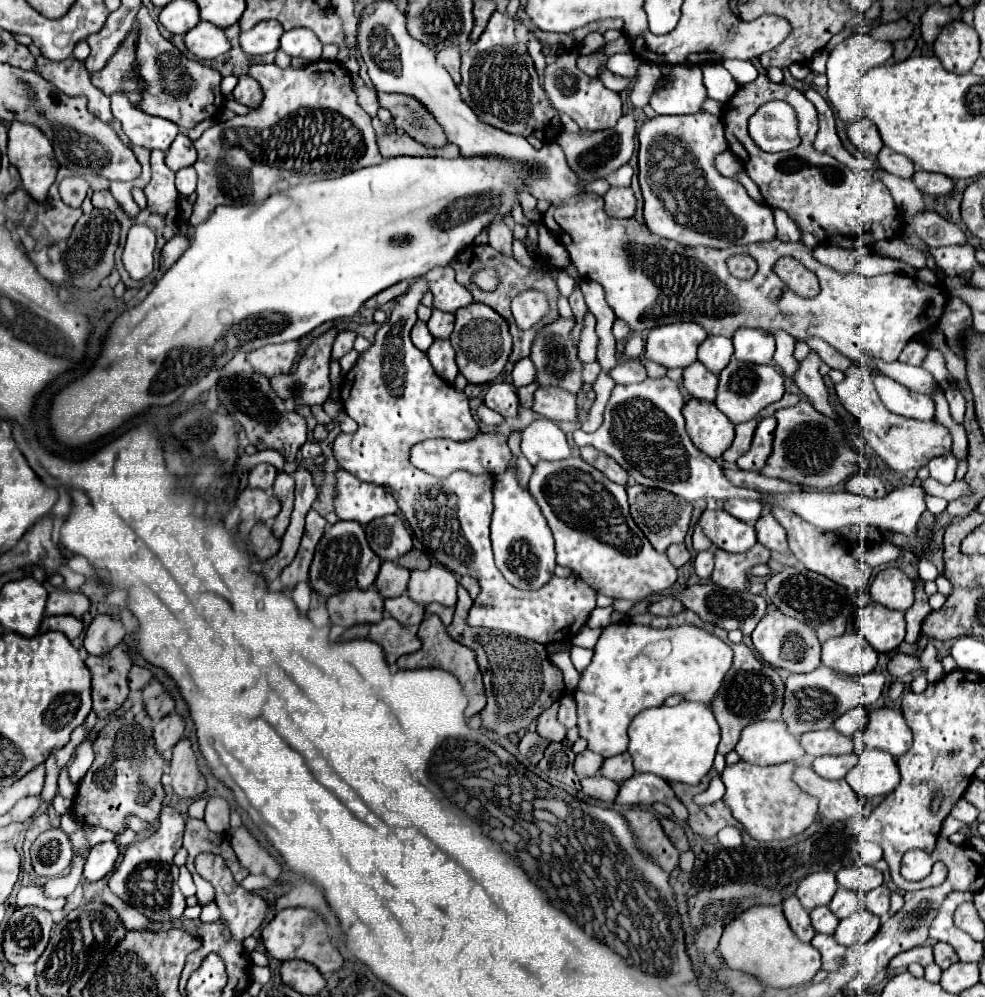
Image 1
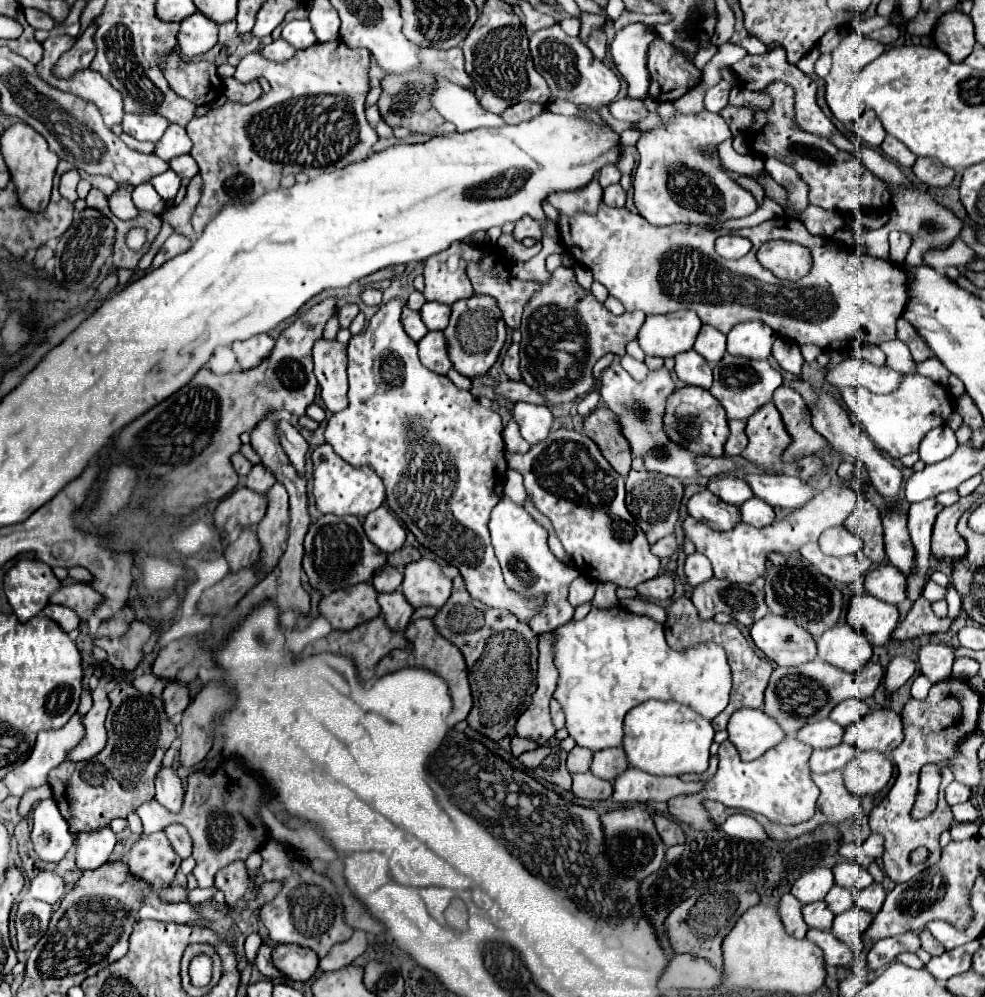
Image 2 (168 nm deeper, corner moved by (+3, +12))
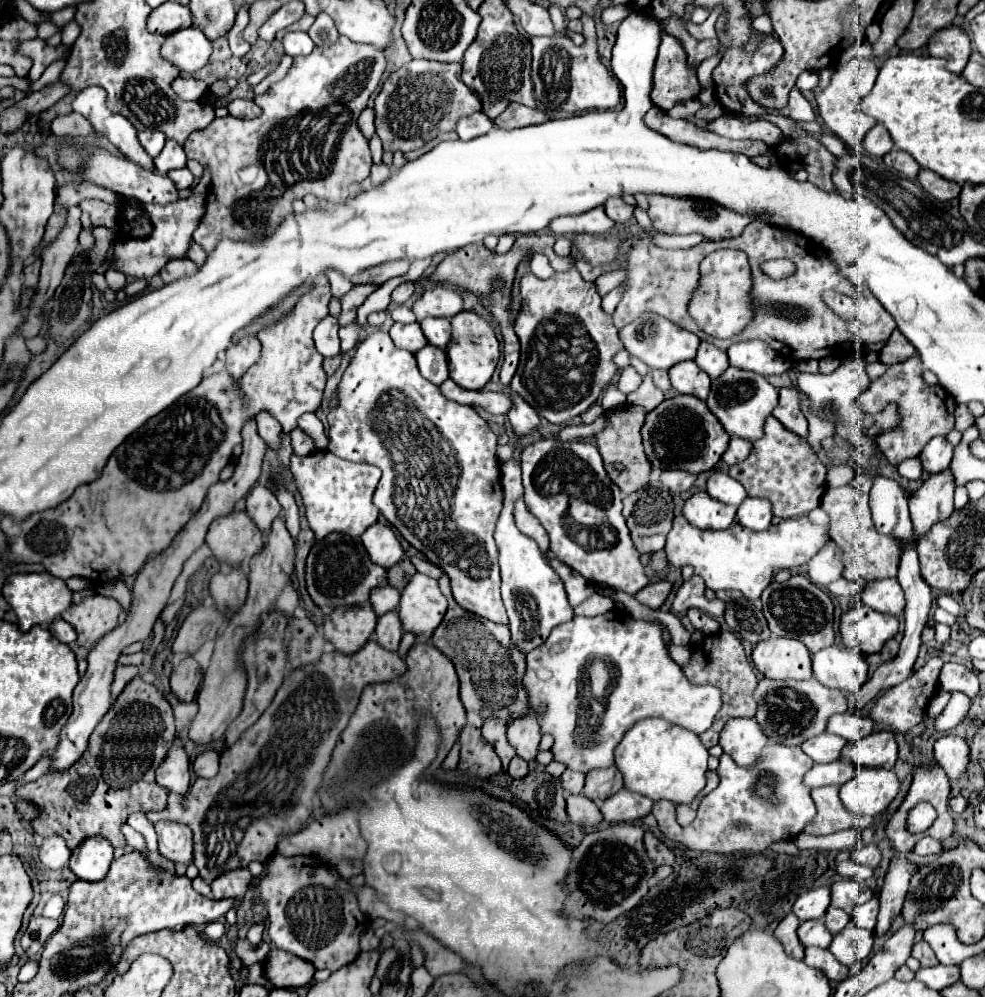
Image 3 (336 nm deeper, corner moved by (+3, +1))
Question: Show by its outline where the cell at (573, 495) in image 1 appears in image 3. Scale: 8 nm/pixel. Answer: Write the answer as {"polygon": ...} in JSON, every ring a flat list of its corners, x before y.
{"polygon":[[556,437,540,439,524,447,520,455,520,467,524,483,524,503,528,511,546,529,550,537,550,549,556,553,556,557,562,563,578,571,594,585,604,585,614,591,624,591,630,595,636,595,640,589,644,589,650,583,646,569,640,561,640,553,636,551,626,521,622,517,622,499,626,495,606,475,602,457,592,443,582,439,578,441,560,441]]}

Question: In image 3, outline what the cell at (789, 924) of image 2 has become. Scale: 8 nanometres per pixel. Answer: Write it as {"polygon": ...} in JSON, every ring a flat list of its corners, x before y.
{"polygon":[[788,913,776,927,774,935,778,937,778,941,784,945,786,953,796,957,796,959,804,959,804,945,800,943,798,935,796,935,796,929,798,929,800,921,794,913]]}

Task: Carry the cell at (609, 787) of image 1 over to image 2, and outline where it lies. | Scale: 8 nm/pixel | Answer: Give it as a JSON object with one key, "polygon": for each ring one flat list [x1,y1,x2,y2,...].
{"polygon":[[590,772,574,774,572,778,574,778,572,794,576,798,582,798,582,800,606,800,606,798,612,796,612,784,592,776]]}

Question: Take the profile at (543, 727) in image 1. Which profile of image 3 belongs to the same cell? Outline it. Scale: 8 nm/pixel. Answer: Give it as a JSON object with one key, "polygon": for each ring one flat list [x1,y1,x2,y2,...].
{"polygon":[[540,705,532,715,520,717,508,725,508,741,510,741,510,745,516,747,518,755,524,761,534,761,540,751,542,733,540,733,538,719,544,715,544,711,546,711,546,707]]}

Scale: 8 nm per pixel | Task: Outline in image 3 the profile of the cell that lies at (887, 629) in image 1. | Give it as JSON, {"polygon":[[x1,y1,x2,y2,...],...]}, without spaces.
{"polygon":[[858,605,842,615,840,633,850,649,872,655,898,633,898,619,888,613,872,611,866,605]]}

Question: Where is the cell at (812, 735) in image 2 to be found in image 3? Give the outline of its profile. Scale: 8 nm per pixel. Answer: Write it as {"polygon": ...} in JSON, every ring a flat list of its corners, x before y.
{"polygon":[[820,733,808,741,802,743,802,749,808,757,814,759,814,763,832,763,840,757,842,747,846,745,844,739,840,739,838,735,832,733]]}

